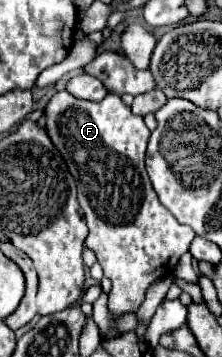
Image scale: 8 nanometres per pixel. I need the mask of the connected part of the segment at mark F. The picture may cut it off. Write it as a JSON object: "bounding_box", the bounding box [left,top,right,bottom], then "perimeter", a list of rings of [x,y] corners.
{"bounding_box":[45,91,195,315],"perimeter":[[[59,91],[47,103],[45,115],[47,133],[77,183],[79,205],[89,225],[85,245],[95,251],[105,277],[113,285],[109,311],[113,315],[135,313],[143,303],[147,287],[173,273],[179,257],[189,251],[195,237],[193,229],[177,223],[159,203],[145,171],[145,151],[151,131],[145,127],[143,117],[133,115],[117,95],[107,95],[103,101],[93,103]]]}

